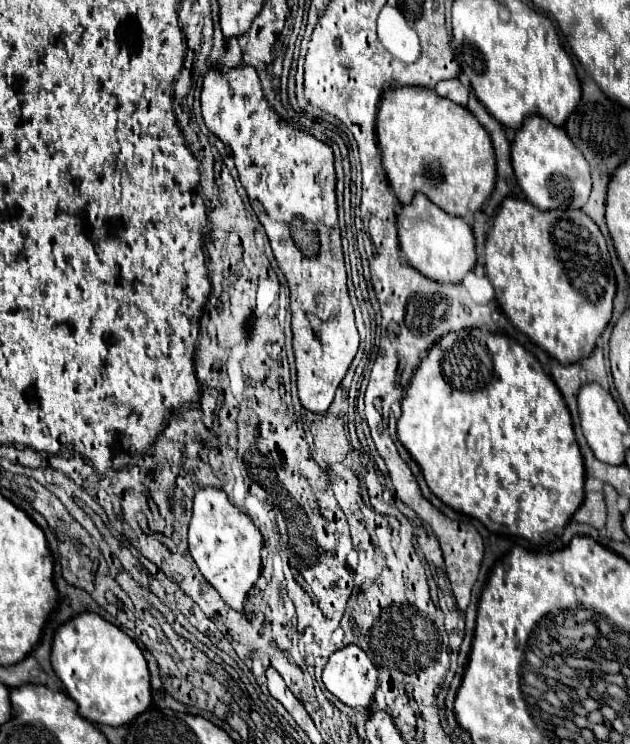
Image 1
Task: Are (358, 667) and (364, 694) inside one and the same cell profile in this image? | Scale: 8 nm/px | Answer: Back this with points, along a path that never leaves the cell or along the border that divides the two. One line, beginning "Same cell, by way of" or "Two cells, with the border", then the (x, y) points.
Same cell, by way of (362, 693)

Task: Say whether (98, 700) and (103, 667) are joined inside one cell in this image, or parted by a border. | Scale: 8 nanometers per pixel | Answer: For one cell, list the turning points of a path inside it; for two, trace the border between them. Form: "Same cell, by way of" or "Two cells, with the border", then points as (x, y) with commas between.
Same cell, by way of (100, 684)

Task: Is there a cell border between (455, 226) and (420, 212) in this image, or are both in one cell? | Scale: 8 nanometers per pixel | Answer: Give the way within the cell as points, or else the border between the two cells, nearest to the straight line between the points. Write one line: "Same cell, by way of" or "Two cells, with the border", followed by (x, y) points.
Same cell, by way of (457, 228), (435, 234)

